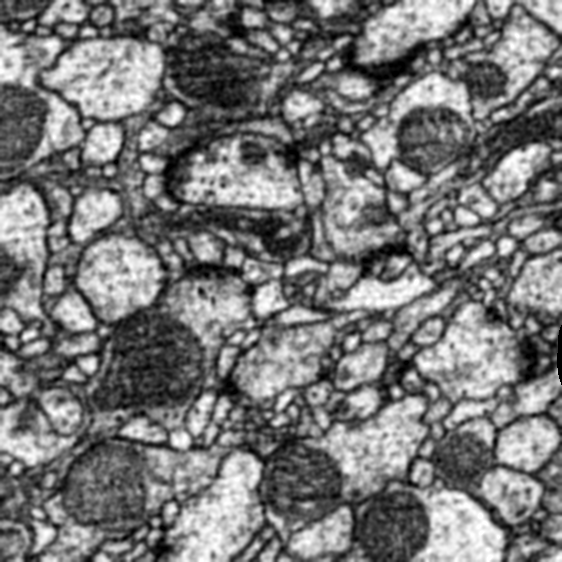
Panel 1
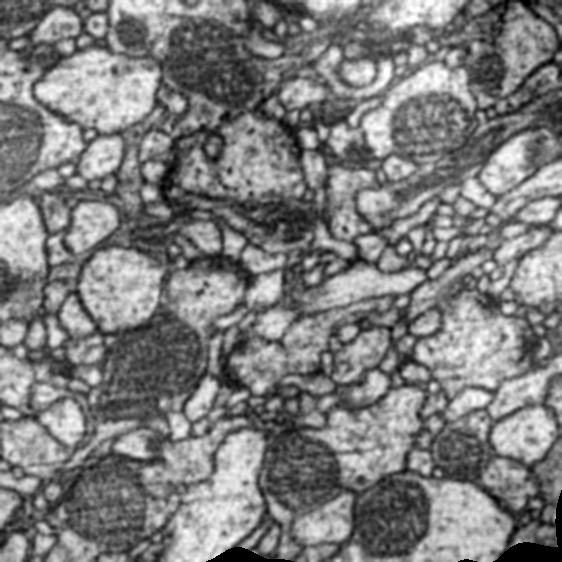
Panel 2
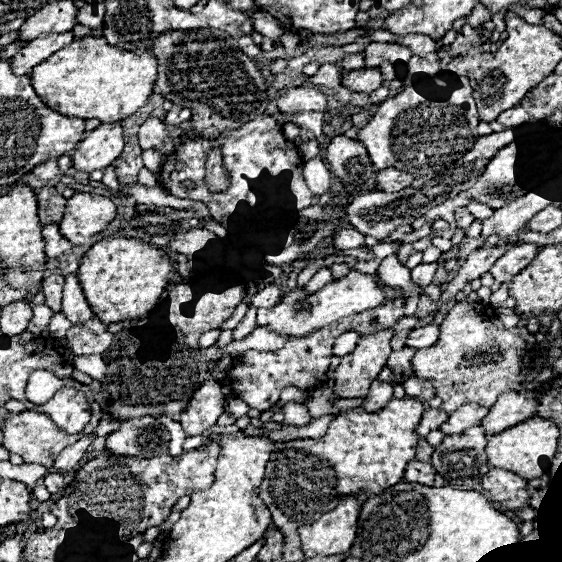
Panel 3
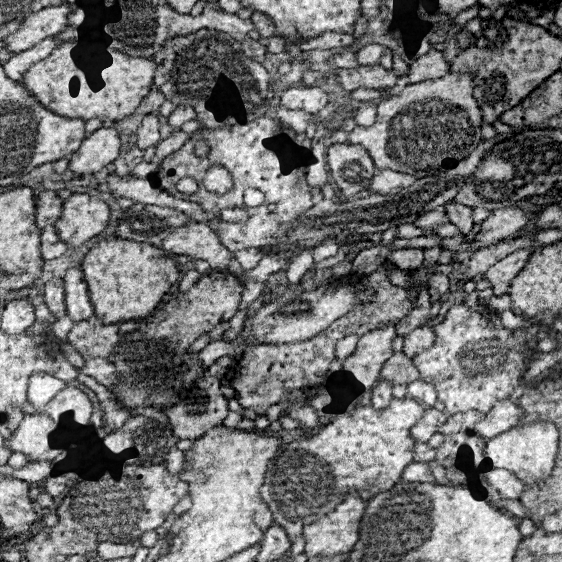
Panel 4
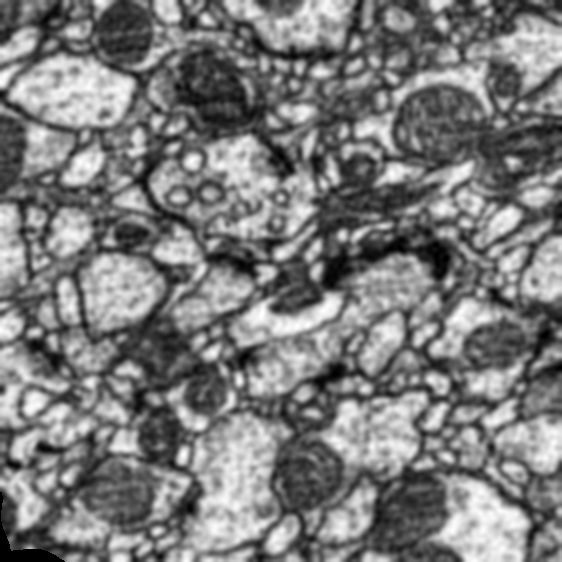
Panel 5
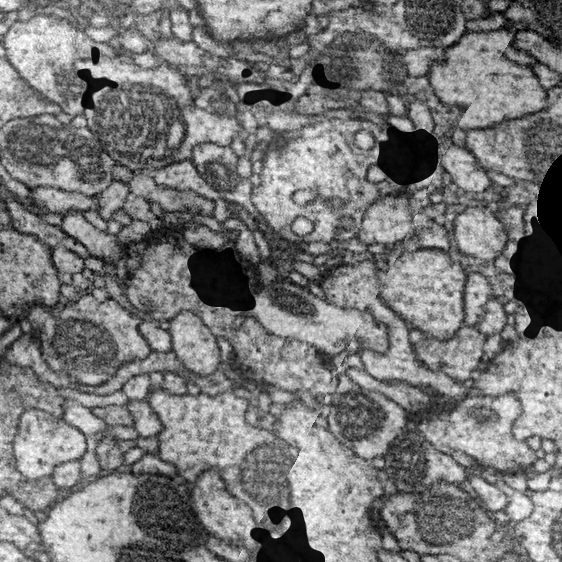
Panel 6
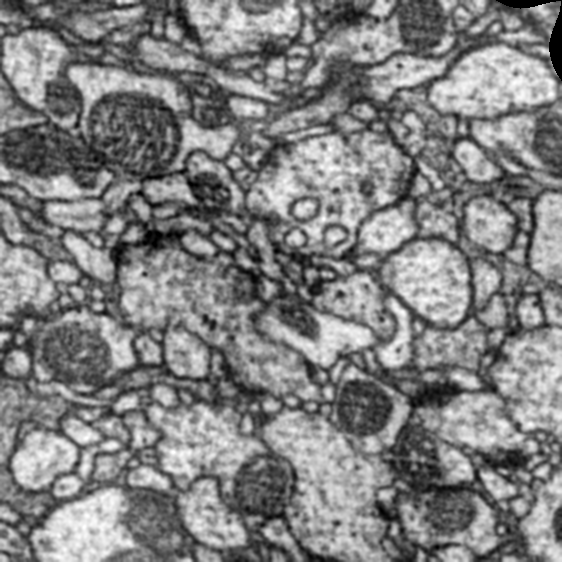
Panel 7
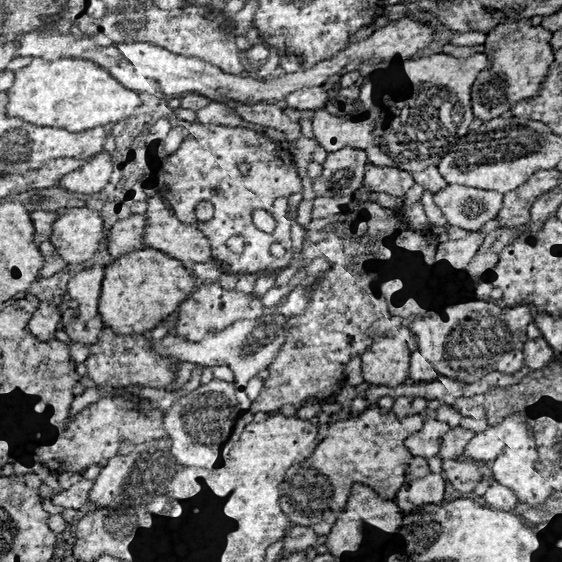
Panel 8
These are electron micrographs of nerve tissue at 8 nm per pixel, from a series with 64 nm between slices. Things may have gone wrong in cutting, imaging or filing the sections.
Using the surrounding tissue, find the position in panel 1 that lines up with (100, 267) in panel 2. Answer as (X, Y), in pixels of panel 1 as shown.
(100, 256)

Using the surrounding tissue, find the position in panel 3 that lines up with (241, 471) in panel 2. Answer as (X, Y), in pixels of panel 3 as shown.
(241, 482)

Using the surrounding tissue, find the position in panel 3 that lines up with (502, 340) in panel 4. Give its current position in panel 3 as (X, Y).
(502, 340)

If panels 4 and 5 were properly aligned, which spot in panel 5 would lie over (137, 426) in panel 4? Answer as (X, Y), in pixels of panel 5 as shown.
(147, 415)

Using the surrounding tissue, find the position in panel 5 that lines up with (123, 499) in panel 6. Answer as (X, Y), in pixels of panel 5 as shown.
(454, 499)

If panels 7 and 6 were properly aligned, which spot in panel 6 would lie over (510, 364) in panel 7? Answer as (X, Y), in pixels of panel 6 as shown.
(504, 375)

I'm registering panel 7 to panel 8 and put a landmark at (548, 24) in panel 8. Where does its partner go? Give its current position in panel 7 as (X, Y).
(3, 34)

